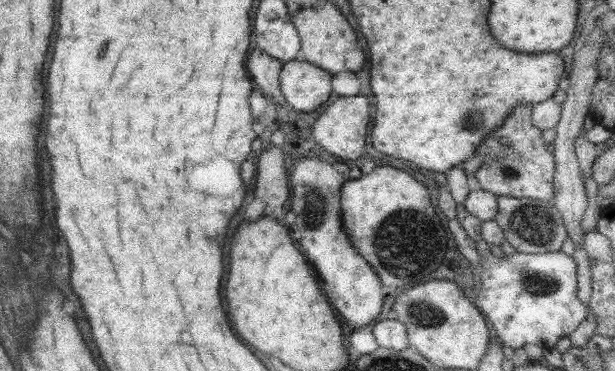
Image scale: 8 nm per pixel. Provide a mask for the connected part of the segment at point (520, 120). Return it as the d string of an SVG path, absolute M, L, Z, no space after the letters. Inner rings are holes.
M522 104L503 119L502 125L491 131L479 144L475 155L481 155L482 165L476 172L479 189L494 195L552 201L554 198L555 157L549 152L542 130L532 121L532 104ZM501 137L511 140L510 146L500 142Z

